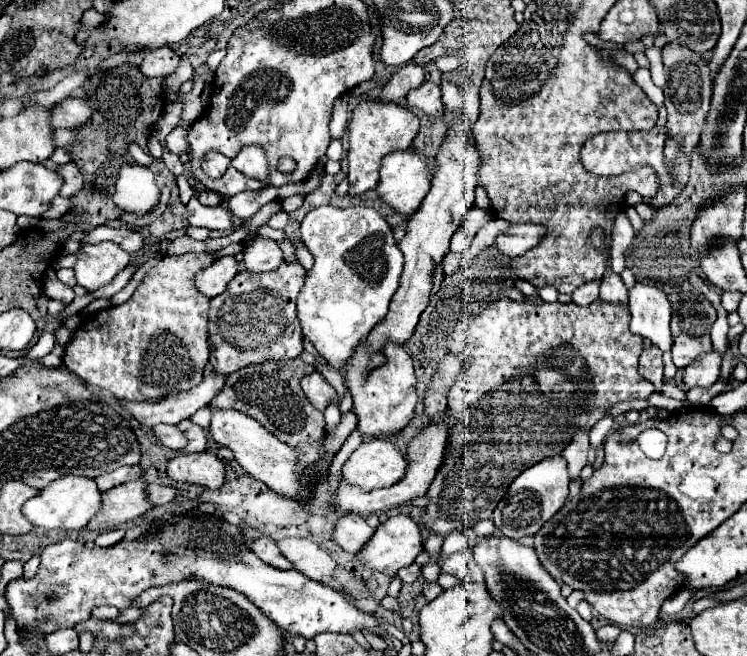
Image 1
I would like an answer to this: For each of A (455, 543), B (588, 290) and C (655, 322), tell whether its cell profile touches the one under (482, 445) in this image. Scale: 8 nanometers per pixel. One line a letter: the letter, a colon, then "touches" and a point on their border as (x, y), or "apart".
A: touches (452, 530)
B: touches (585, 305)
C: touches (628, 324)

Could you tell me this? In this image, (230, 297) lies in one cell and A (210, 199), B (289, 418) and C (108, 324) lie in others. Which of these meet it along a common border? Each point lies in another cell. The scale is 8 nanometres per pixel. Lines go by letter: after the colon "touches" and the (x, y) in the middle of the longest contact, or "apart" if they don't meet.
A: apart
B: touches (262, 362)
C: touches (207, 332)

